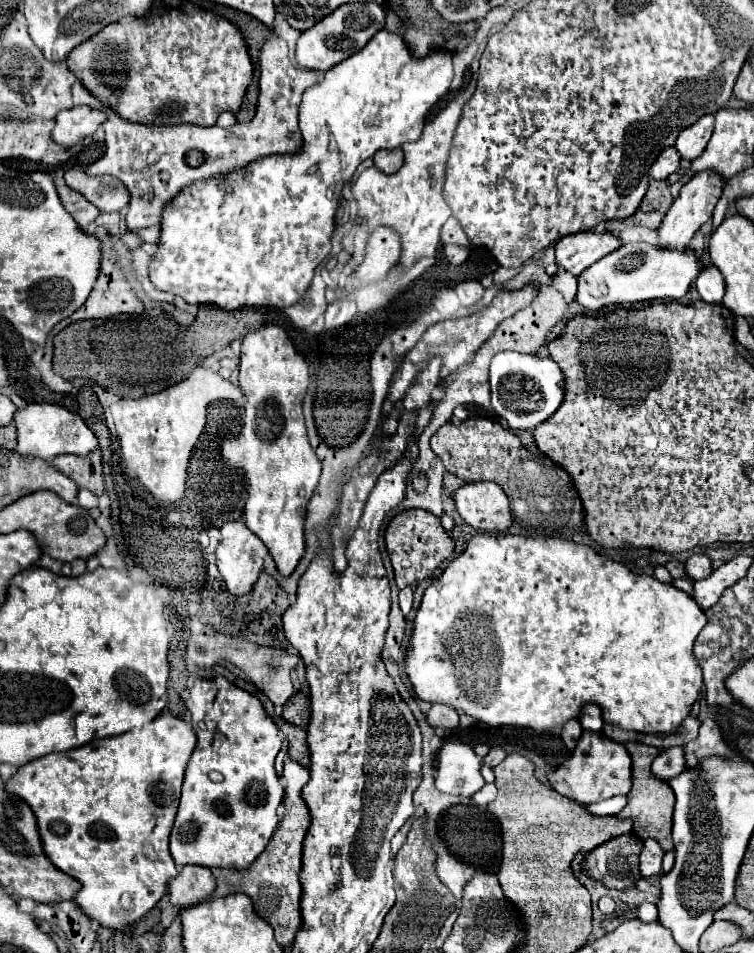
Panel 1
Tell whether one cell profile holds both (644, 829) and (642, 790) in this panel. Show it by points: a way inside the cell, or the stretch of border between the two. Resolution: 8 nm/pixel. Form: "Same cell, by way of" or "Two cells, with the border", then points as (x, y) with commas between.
Same cell, by way of (645, 810)

